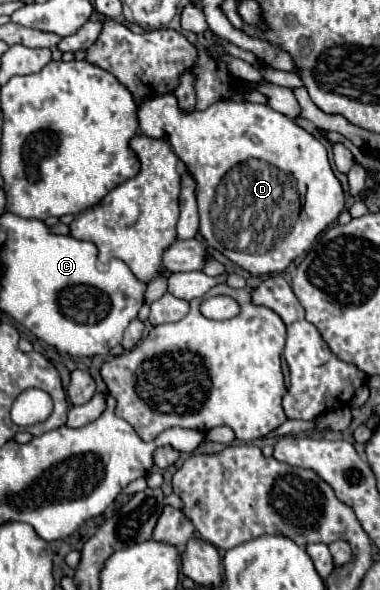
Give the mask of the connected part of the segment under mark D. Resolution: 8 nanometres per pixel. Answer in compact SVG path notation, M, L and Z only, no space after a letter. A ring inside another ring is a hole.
M167 93L145 99L139 107L137 119L139 119L139 131L149 137L161 137L161 133L169 133L169 143L175 155L187 165L187 171L195 177L197 203L201 215L199 231L205 237L207 245L221 251L225 257L229 257L233 263L237 263L251 275L269 275L285 271L291 261L311 249L315 237L323 229L327 229L333 221L337 221L339 213L345 207L343 187L329 165L327 149L321 149L323 143L317 137L309 135L305 129L301 129L295 121L291 121L283 113L271 109L269 105L257 105L247 101L241 103L219 101L205 111L183 113L177 107L175 95ZM239 213L241 213L241 229L249 227L249 231L253 231L251 245L239 245ZM283 229L287 229L289 233L285 235L285 239L281 239Z

